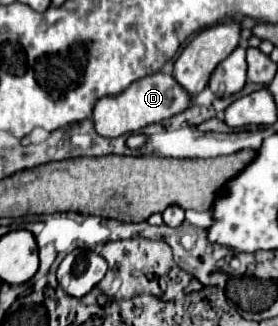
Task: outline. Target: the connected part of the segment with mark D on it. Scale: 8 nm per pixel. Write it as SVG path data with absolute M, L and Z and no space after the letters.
M155 72L141 80L135 80L127 86L119 96L103 96L97 100L93 108L93 124L95 132L103 138L119 138L129 132L139 132L141 128L167 120L179 112L183 112L191 104L189 94L175 82L171 74Z

